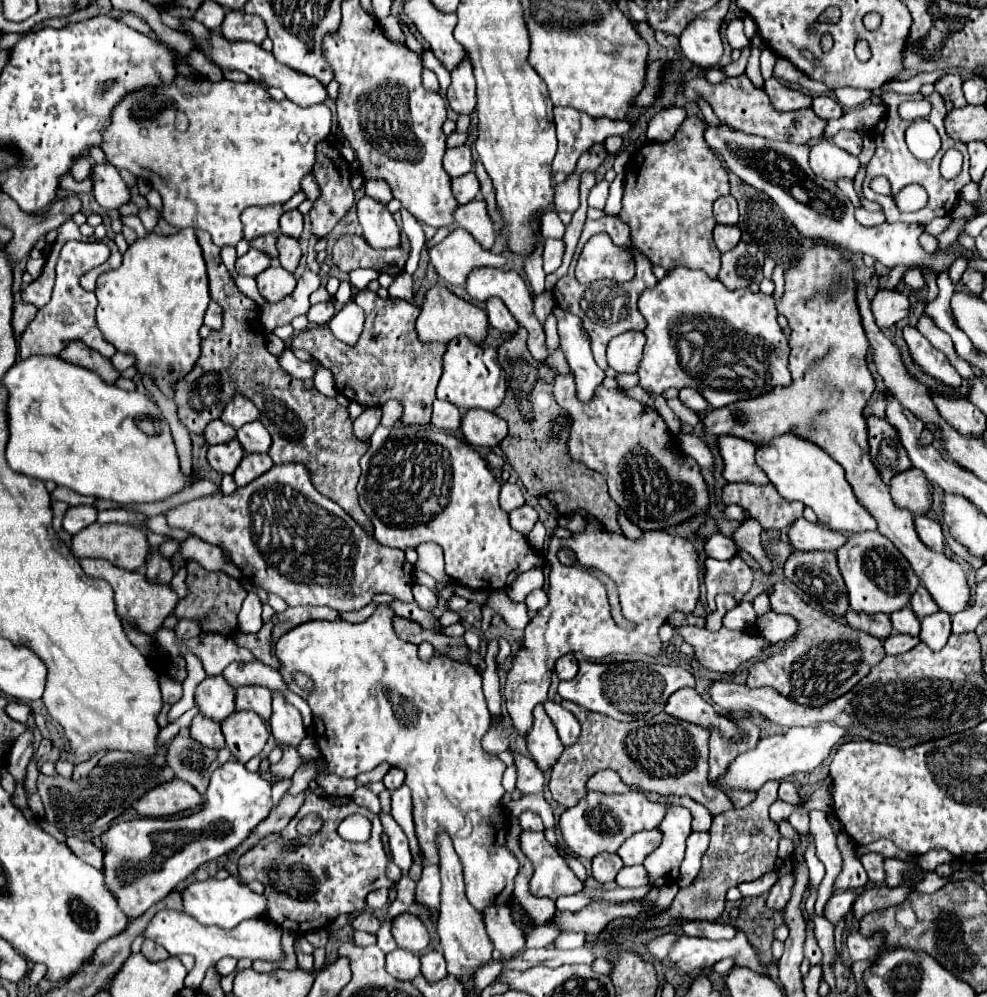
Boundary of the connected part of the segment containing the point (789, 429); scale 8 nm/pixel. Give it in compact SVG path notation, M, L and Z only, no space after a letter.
M815 245L803 259L785 273L785 293L777 303L777 311L783 313L793 329L789 335L791 355L805 359L805 343L833 343L831 351L815 367L789 367L793 385L779 387L761 395L759 399L731 403L721 409L711 409L703 417L703 433L707 435L735 435L755 445L769 443L775 435L797 433L819 447L823 447L843 469L857 501L871 513L879 525L879 533L885 535L911 563L913 571L927 587L941 611L955 615L967 609L969 587L963 567L945 553L929 551L917 539L913 527L913 515L907 509L899 509L887 485L877 475L875 465L869 459L867 427L863 409L873 393L873 377L867 369L867 337L861 327L861 317L855 303L855 277L851 263L833 247Z

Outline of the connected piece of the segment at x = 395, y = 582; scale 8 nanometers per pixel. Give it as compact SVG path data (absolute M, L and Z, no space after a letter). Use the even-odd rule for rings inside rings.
M301 463L273 465L267 475L257 481L239 487L233 495L211 495L183 503L167 511L169 527L179 527L195 537L221 545L233 559L233 563L245 571L255 587L275 593L287 601L289 607L297 605L325 605L337 611L359 611L373 601L377 593L389 593L397 601L413 601L413 565L405 559L401 549L385 547L365 535L361 529L337 503L323 497L309 479L309 471Z

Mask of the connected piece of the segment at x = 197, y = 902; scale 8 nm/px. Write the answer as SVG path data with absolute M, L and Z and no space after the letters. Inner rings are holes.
M229 875L227 879L205 879L205 881L195 881L181 889L183 893L183 911L187 915L193 915L199 923L205 925L215 925L221 929L233 929L237 923L247 921L247 919L259 919L267 911L267 899L265 895L253 893L247 885L243 885L235 875Z

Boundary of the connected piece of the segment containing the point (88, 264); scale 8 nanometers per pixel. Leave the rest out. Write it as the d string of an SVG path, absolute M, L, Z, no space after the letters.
M69 241L63 245L59 261L57 261L57 279L53 287L51 301L37 311L37 317L27 325L27 331L19 339L19 355L21 359L33 355L57 355L71 341L83 341L87 347L93 347L97 353L105 357L113 357L115 349L101 337L101 331L95 323L95 293L85 291L79 285L79 277L91 271L93 267L105 263L109 257L109 247L101 241Z

